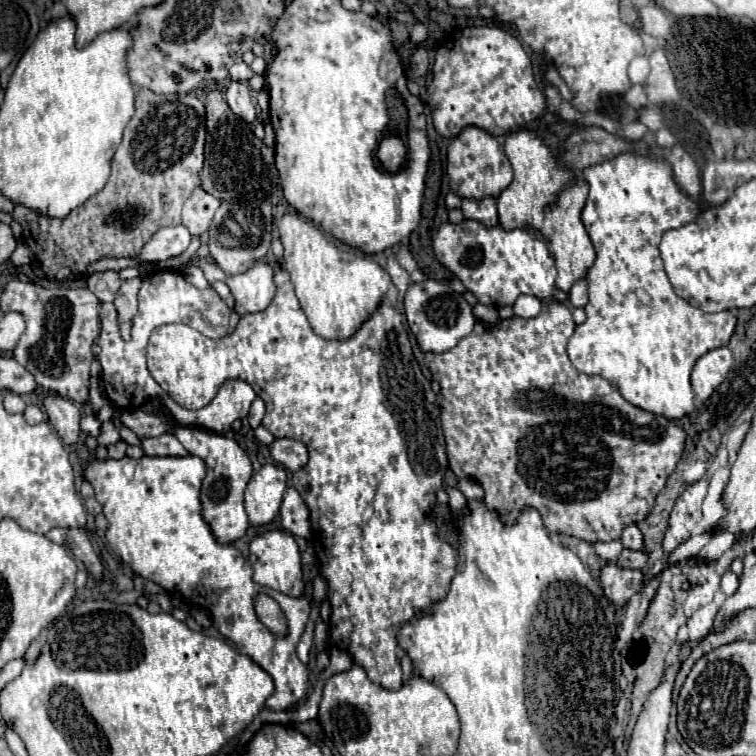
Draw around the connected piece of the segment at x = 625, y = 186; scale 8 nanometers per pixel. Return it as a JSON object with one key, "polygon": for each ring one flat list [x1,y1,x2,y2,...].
{"polygon":[[635,153,620,154,612,160,589,166,581,172,589,182,589,198,581,220,595,246,597,260,587,272,589,302,585,306,587,320,575,328,567,344,571,364,583,374,599,374,633,406,669,420,683,418,695,410,689,374,699,356,725,346,735,330,735,316,731,312,707,314,689,306,673,292,663,270,659,242,663,232,679,228,699,214,697,204,685,196,673,180,671,166,663,158,648,158]]}

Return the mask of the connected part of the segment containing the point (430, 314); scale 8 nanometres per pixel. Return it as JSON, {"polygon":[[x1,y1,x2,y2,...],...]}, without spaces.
{"polygon":[[425,280,409,286,405,294,405,316,423,352,451,350,461,338,469,336,475,326,475,314,469,302,451,286,437,280]]}

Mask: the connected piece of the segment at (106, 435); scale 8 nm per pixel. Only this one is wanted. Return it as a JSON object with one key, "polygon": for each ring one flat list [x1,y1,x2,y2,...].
{"polygon":[[107,422,107,424,103,424,103,430,101,430,101,434,99,434,99,438,97,438,97,442,99,442,99,446,111,446,111,444,117,444,121,440,121,436,119,436,119,432,115,430,115,426,111,424,111,422]]}

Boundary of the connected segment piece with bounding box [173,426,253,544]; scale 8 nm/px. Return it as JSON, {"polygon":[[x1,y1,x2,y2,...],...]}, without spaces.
{"polygon":[[177,426,177,430,173,430,173,434,177,436,177,440,185,446,185,450,189,454,201,456,207,464,207,476,201,486,201,504,203,504,205,520,209,522,215,538,221,544,241,538,249,526,247,514,243,508,243,492,253,474,249,456,241,450,241,446,235,440,215,434,215,432,209,432,205,428]]}

